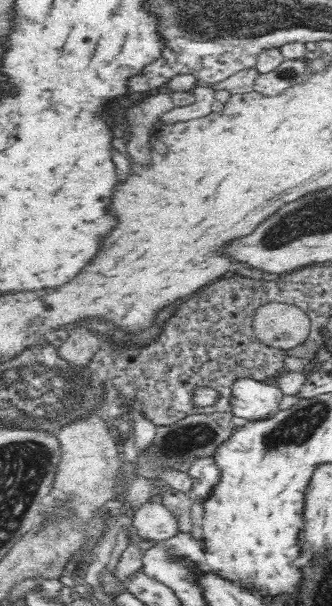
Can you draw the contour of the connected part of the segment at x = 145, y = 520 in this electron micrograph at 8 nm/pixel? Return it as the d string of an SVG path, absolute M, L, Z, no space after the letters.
M144 503L132 518L130 539L142 544L153 544L178 533L174 516L160 503Z

